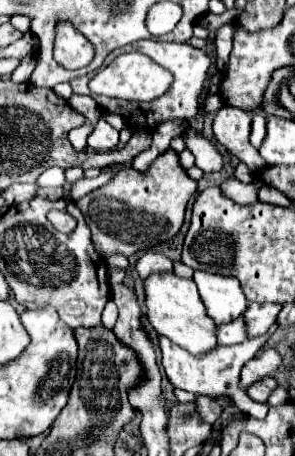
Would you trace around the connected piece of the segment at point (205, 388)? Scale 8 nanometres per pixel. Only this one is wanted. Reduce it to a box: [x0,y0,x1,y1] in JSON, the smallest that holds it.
[159,336,269,419]

